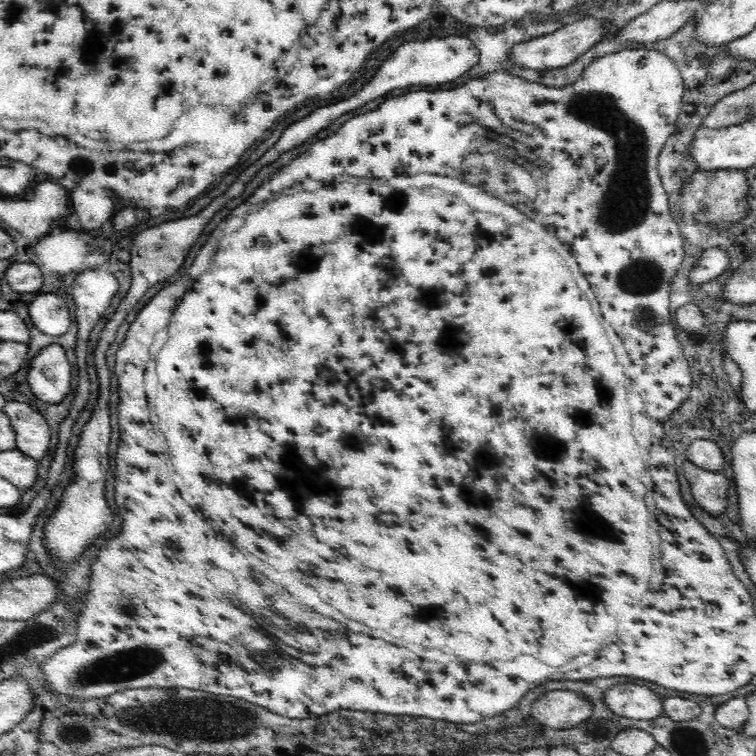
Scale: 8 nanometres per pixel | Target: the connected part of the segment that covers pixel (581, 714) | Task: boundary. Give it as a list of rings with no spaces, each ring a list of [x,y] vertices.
[[[559,689],[531,702],[530,715],[548,729],[563,731],[578,726],[593,713],[593,704],[583,692]]]

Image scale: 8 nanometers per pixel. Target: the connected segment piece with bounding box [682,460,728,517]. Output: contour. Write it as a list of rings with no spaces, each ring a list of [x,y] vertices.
[[[688,460],[682,463],[682,469],[690,484],[692,498],[697,500],[704,512],[719,517],[727,506],[728,479],[720,472],[699,469]]]

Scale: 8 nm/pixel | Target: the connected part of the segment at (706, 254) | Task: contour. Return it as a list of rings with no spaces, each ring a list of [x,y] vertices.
[[[720,247],[705,250],[699,256],[698,262],[688,270],[688,283],[699,287],[714,280],[726,270],[728,260],[728,255],[724,254]]]

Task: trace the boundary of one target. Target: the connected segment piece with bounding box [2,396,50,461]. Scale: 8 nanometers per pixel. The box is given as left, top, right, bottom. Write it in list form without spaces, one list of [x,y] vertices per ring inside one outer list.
[[[9,396],[2,410],[14,430],[15,448],[35,461],[42,460],[50,446],[50,430],[46,420],[28,404],[12,402]]]

